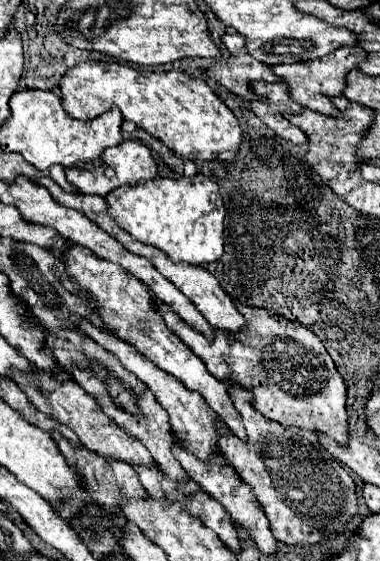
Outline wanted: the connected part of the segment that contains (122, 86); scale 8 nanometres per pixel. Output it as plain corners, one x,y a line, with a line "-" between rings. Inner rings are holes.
87,61
63,75
59,91
63,95
63,107
73,119
89,121
111,107
119,107
125,121
133,121
181,159
231,163
243,139
237,117
211,91
205,79
189,77
179,69
153,73
123,63

